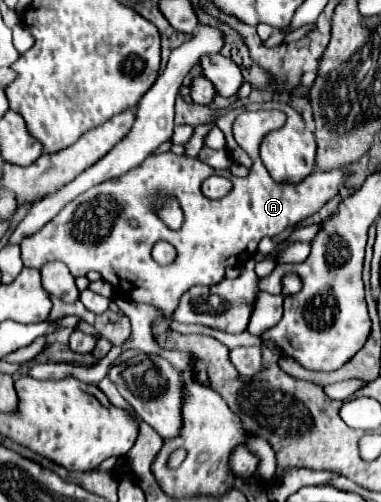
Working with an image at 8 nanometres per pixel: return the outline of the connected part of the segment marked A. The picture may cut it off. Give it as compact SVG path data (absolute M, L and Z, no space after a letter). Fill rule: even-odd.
M245 111L235 119L233 123L234 138L253 159L253 165L251 165L247 177L233 177L233 173L229 169L215 171L213 167L205 165L197 157L175 155L175 153L167 151L167 153L153 153L151 157L147 157L143 161L143 165L127 171L123 177L109 179L105 183L99 183L99 185L87 189L85 193L81 193L73 201L69 201L43 229L39 229L35 235L23 239L23 243L21 243L23 265L41 269L43 265L47 265L51 261L61 261L69 267L69 271L75 277L87 275L89 271L99 271L103 275L103 279L109 285L113 285L115 295L127 297L137 303L151 303L151 305L159 307L161 311L165 311L165 317L169 317L185 291L189 291L193 285L211 287L211 285L221 283L221 279L225 277L225 267L229 267L229 265L241 267L247 259L251 259L255 255L257 243L263 237L275 237L275 235L283 233L287 227L295 227L301 221L305 221L307 217L315 215L347 183L351 171L343 171L343 169L313 171L305 181L301 181L297 185L281 185L271 179L271 175L267 173L267 169L263 167L263 163L259 159L259 145L267 133L283 127L285 119L287 117L283 111ZM217 173L233 181L233 191L223 199L211 201L205 195L201 195L201 183L207 177L217 175ZM169 195L173 195L179 201L179 205L185 213L183 225L177 231L169 229L157 215L157 207ZM163 239L169 241L177 249L175 263L167 265L167 267L157 265L151 257L153 245Z

